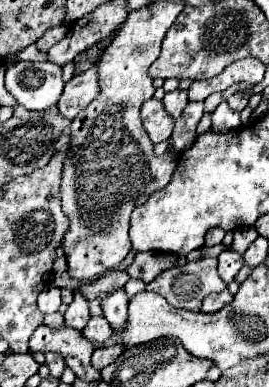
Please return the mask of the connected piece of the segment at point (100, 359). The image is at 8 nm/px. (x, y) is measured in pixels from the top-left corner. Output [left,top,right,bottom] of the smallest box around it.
[93,342,127,370]

